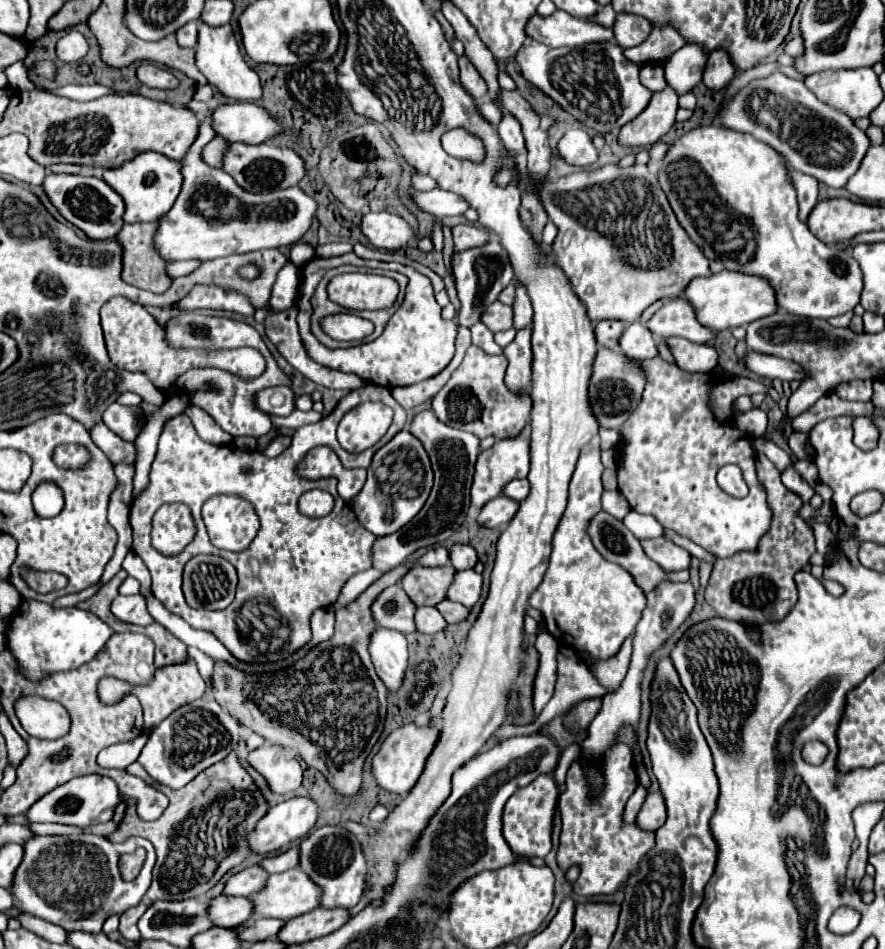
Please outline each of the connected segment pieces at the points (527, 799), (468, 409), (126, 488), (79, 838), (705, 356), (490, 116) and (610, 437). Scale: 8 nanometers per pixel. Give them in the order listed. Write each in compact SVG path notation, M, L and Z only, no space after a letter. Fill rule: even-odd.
M538 775L530 785L518 789L504 807L504 837L516 855L546 857L552 849L552 827L558 805L558 789L550 775Z
M472 345L466 351L466 357L460 363L460 367L452 373L448 383L432 399L432 409L436 417L450 427L476 435L478 439L484 439L488 435L496 439L520 435L530 421L532 401L526 395L518 397L506 391L504 383L506 367L508 359L504 355L488 355L480 347Z
M116 464L114 467L116 477L118 477L118 487L110 497L110 507L108 507L108 521L110 525L118 531L118 545L112 555L112 559L106 565L101 581L110 581L122 567L122 559L128 555L132 549L132 527L128 521L130 505L132 505L132 493L134 493L134 465Z
M60 835L60 837L34 837L26 841L24 845L24 861L16 871L16 881L12 887L12 893L20 899L20 909L24 913L42 917L50 923L56 923L64 927L66 931L90 931L98 933L102 931L102 925L106 917L110 915L122 915L128 907L134 907L140 903L144 893L150 887L152 879L152 867L156 863L156 853L153 845L147 840L142 847L147 849L146 859L139 875L133 881L122 881L118 871L118 855L120 847L112 845L106 837L98 835Z
M670 337L666 341L666 345L672 351L672 355L676 359L676 365L680 369L708 373L718 363L718 355L716 355L714 347L710 347L710 345L690 343L690 341L682 339L682 337Z
M486 101L486 103L478 103L476 107L478 107L478 113L480 113L492 127L496 127L496 125L500 123L500 111L498 111L490 101Z
M600 429L600 447L614 449L620 441L620 433L616 429Z

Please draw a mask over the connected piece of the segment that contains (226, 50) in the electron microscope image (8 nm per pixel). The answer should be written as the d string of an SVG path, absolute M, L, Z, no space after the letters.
M198 25L198 45L196 45L196 67L208 79L212 87L216 87L224 97L238 101L260 101L262 99L262 83L254 69L244 61L238 41L232 33L230 25L208 27Z

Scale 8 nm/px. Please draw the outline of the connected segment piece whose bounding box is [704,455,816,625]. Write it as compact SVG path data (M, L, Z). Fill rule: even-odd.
M766 455L756 457L756 473L768 493L768 505L774 511L772 527L760 539L754 551L740 551L732 557L718 559L714 563L712 577L704 591L706 603L718 609L716 613L720 617L734 619L744 625L762 625L766 621L782 619L798 601L794 575L802 571L802 567L808 565L810 557L816 553L812 527L808 525L806 519L798 515L802 499L798 499L794 491L786 491L786 487L782 487L780 471ZM728 583L730 583L730 603L728 603Z

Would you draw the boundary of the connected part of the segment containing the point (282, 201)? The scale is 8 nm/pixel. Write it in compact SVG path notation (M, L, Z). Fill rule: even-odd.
M206 117L198 129L194 147L190 147L186 159L180 161L184 177L182 191L172 209L158 221L154 251L166 261L208 261L234 253L298 243L312 223L316 201L300 191L300 187L278 189L262 195L244 191L224 169L214 171L214 167L202 163L202 147L206 147L212 137L212 121Z

